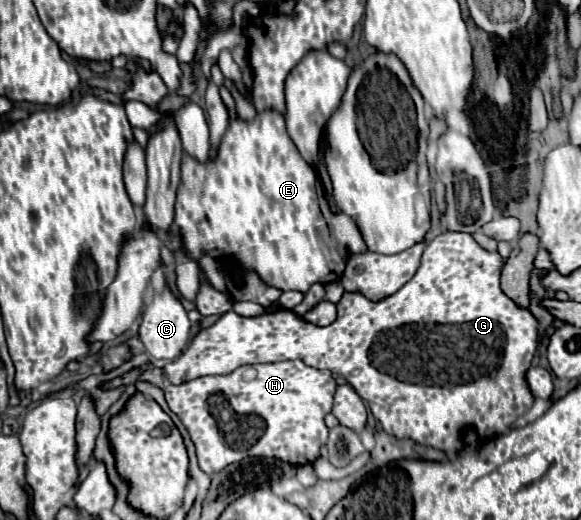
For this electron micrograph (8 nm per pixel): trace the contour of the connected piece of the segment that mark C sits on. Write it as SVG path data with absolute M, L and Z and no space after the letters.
M165 288L143 310L143 322L141 322L141 328L139 328L139 340L143 342L145 350L149 350L149 354L155 360L177 360L183 354L183 350L187 348L189 338L191 338L191 322L187 318L187 312L181 306L181 302L171 294L171 290Z

